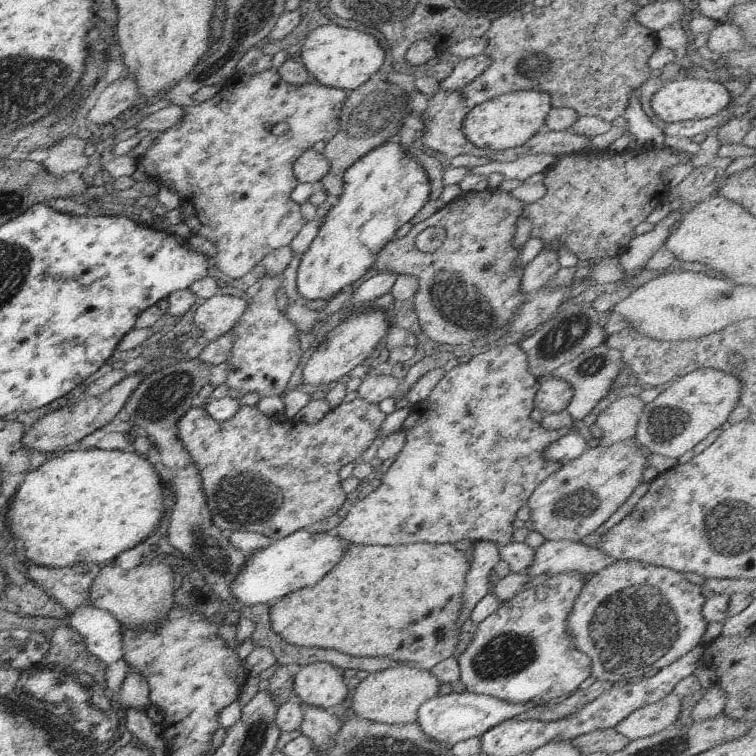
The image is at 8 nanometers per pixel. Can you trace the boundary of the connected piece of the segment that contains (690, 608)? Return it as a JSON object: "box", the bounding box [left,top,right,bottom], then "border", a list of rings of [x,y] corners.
{"box":[568,559,709,680],"border":[[[620,559],[594,573],[584,584],[568,616],[568,634],[573,636],[575,647],[590,658],[594,680],[638,680],[638,676],[650,676],[650,672],[674,664],[702,644],[709,622],[702,614],[706,599],[701,586],[688,581],[682,572]]]}

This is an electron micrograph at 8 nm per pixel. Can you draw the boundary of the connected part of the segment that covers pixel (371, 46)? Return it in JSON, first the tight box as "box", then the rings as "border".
{"box":[300,22,386,90],"border":[[[330,22],[309,32],[300,52],[300,61],[312,79],[330,88],[356,90],[374,75],[380,75],[386,52],[373,34],[358,29],[344,28]]]}

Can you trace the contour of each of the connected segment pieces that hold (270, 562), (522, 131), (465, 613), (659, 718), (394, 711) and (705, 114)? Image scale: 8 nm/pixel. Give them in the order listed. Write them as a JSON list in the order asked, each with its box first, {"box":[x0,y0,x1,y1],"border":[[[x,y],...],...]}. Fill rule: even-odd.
[{"box":[230,529,352,606],"border":[[[303,529],[299,530],[286,538],[275,540],[268,548],[256,550],[254,554],[247,556],[248,560],[240,568],[240,574],[230,584],[230,592],[236,598],[234,601],[239,601],[244,606],[273,605],[276,600],[284,598],[294,590],[316,584],[340,560],[340,556],[346,554],[350,546],[352,542],[338,538],[338,534],[312,534]]]},{"box":[463,90,552,148],"border":[[[518,90],[502,94],[470,109],[463,122],[464,136],[478,148],[516,148],[528,142],[542,128],[552,108],[550,94],[542,90]]]},{"box":[458,540,500,626],"border":[[[481,540],[473,542],[473,560],[466,576],[466,586],[463,590],[463,606],[460,610],[458,623],[462,626],[469,620],[471,611],[482,598],[490,592],[494,585],[491,571],[500,561],[500,550],[497,543]]]},{"box":[615,693,682,741],"border":[[[670,693],[658,702],[635,710],[630,716],[621,720],[615,728],[630,741],[658,734],[665,728],[676,724],[680,716],[681,705],[682,696]]]},{"box":[350,662,441,724],"border":[[[398,662],[386,670],[369,674],[362,679],[350,697],[350,706],[358,717],[380,724],[406,724],[418,720],[420,706],[440,696],[441,679],[430,670],[424,670],[409,662]],[[352,703],[352,704],[351,704]]]},{"box":[651,79,734,126],"border":[[[684,79],[668,81],[651,97],[652,112],[657,119],[665,122],[667,126],[674,122],[686,122],[698,119],[707,119],[720,113],[734,100],[720,81],[714,79]]]}]

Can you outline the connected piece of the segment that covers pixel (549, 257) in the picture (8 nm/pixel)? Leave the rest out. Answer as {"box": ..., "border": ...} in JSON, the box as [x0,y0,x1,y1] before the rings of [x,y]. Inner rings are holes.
{"box":[520,247,560,296],"border":[[[554,247],[542,250],[529,262],[529,265],[526,267],[526,272],[522,274],[520,290],[522,290],[524,294],[532,296],[544,284],[550,282],[560,269],[558,257],[558,249]]]}

